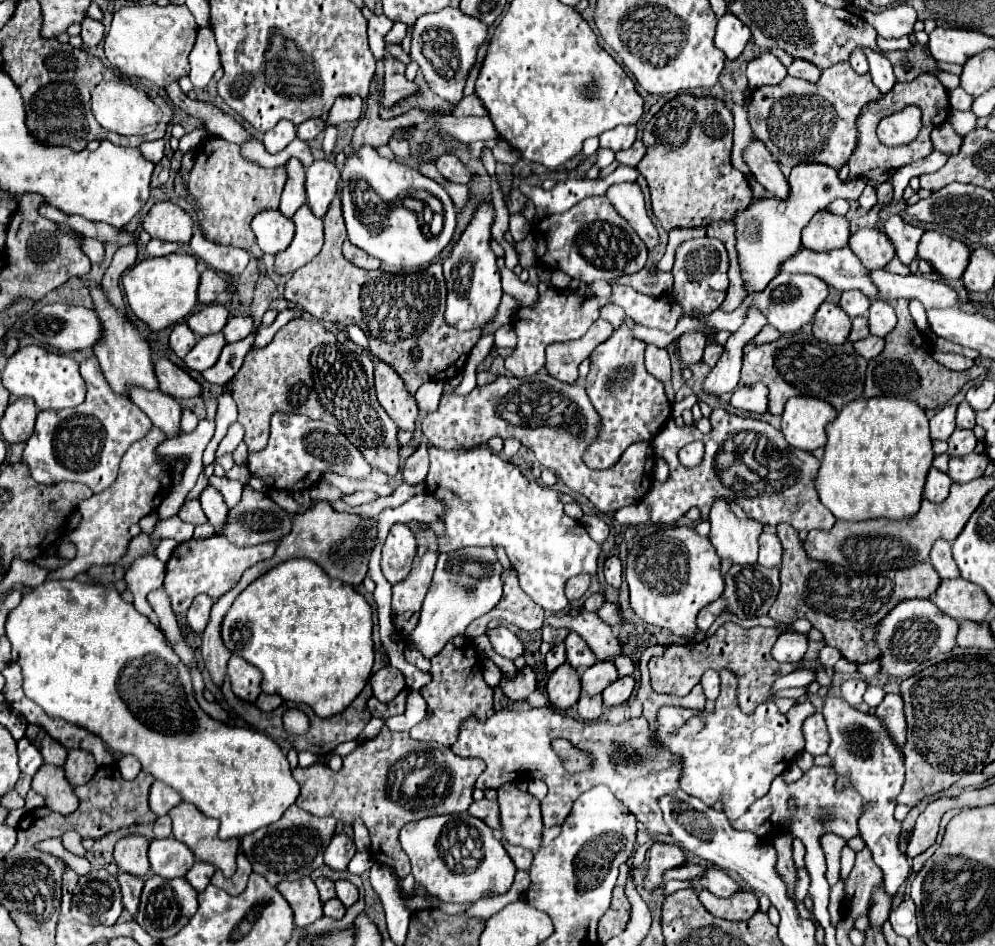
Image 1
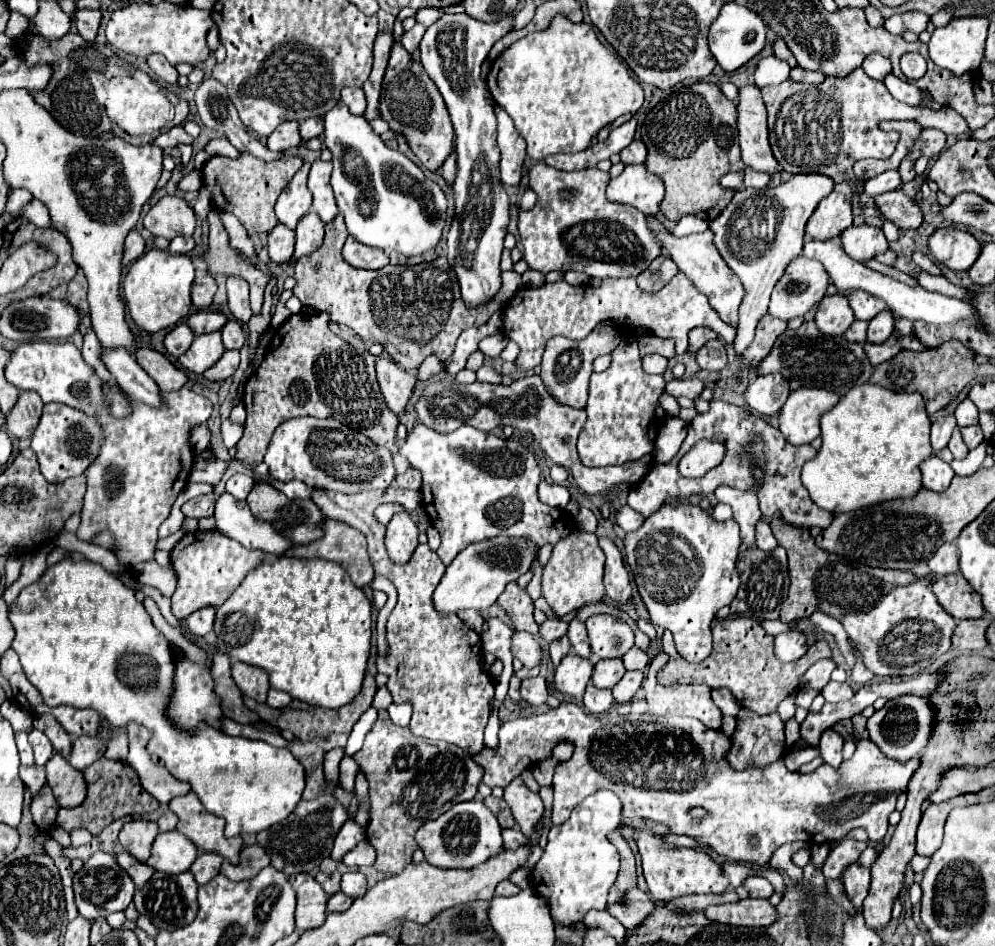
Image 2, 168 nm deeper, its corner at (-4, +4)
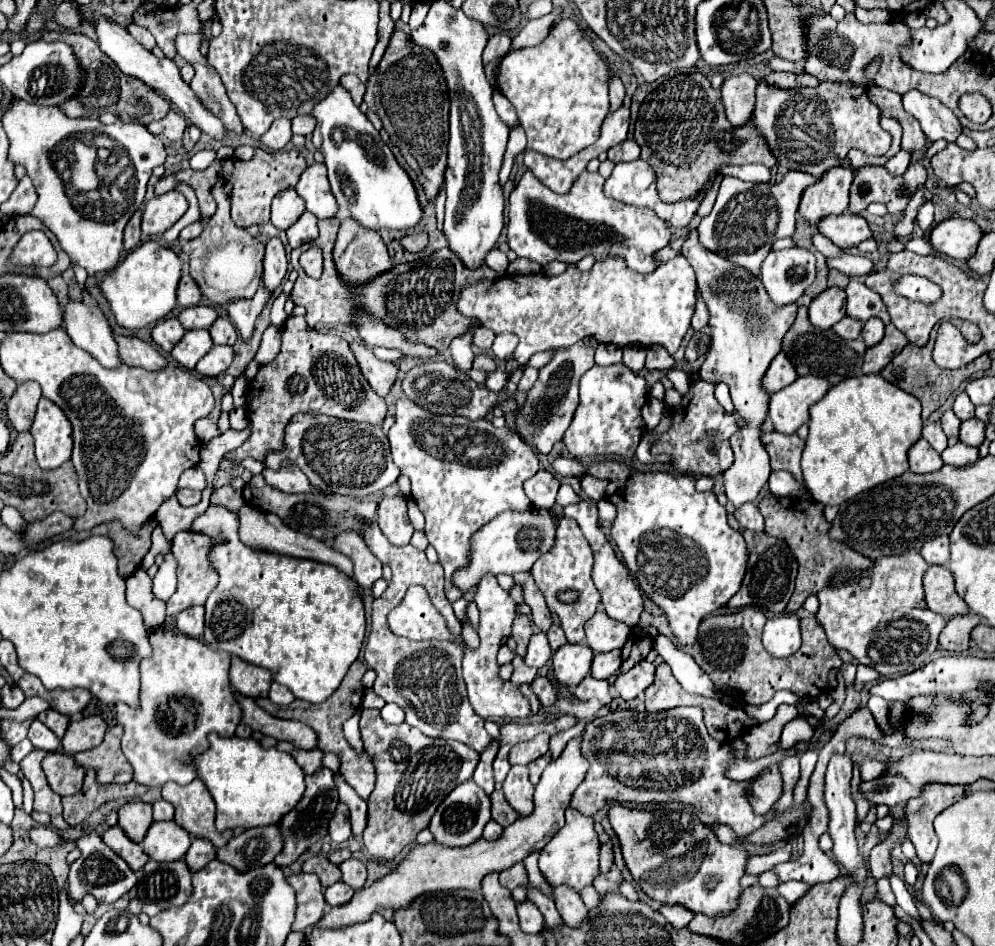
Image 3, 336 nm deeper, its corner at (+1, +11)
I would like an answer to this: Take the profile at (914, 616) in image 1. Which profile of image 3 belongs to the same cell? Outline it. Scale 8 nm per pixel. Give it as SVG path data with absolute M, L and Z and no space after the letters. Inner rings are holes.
M906 550L904 554L890 554L880 556L872 568L864 570L866 576L872 580L870 588L862 588L858 582L846 580L836 582L830 586L824 586L818 594L820 608L816 612L818 622L826 630L828 642L832 648L848 650L860 664L870 666L878 670L882 676L894 676L912 672L928 662L932 652L938 648L938 636L946 624L946 620L940 614L928 612L924 608L924 588L922 588L922 576L926 572L928 564L916 550Z

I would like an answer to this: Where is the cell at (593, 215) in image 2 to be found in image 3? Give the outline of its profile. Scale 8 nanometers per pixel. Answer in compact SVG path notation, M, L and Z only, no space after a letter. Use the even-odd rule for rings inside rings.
M526 172L508 198L510 212L506 236L510 248L520 258L528 258L542 266L552 260L574 264L586 254L594 254L598 262L608 256L622 256L632 270L640 274L654 272L658 268L654 254L670 242L666 222L648 208L628 206L604 196L602 186L604 178L598 172L582 172L568 194L556 194L540 184L532 172Z

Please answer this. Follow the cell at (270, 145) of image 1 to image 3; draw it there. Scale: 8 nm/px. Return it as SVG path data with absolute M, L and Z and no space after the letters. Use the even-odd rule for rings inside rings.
M280 118L270 126L270 130L264 136L260 136L260 142L264 146L268 146L270 150L282 150L290 142L290 138L292 138L290 120L288 118Z

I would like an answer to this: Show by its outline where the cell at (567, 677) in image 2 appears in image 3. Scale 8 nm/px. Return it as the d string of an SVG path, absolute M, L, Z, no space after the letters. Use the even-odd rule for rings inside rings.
M564 644L552 656L554 676L564 686L576 686L590 672L594 652L586 644Z

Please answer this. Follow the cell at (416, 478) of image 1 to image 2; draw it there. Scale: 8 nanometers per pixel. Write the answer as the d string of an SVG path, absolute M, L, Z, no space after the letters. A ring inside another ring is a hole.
M409 467L405 473L395 477L395 485L403 487L403 489L415 489L415 491L419 491L421 489L421 473L417 469Z

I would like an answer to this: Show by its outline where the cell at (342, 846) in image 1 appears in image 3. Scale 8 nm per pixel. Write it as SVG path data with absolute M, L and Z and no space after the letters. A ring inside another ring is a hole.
M338 802L336 810L334 810L334 816L330 820L330 826L328 826L328 832L330 832L330 838L332 842L346 842L352 832L350 832L350 816L348 816L348 806L344 802Z

